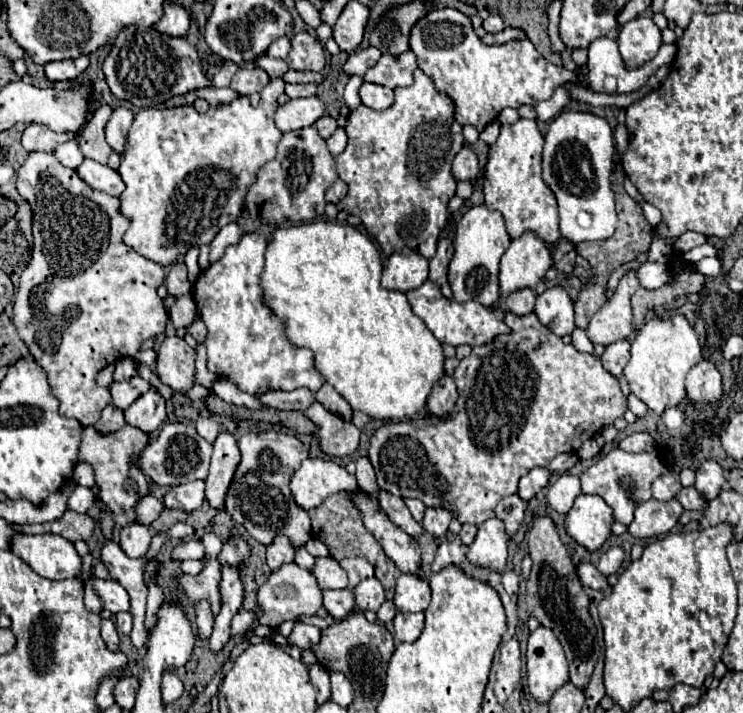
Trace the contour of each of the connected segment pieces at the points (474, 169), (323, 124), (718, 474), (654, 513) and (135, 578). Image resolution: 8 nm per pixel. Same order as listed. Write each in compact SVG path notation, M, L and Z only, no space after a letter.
M463 146L461 152L455 156L455 160L453 160L453 164L451 164L451 172L453 172L453 178L455 178L457 182L461 182L461 180L473 182L473 180L477 178L479 162L477 162L475 152L473 152L469 146Z
M323 116L323 118L319 118L319 120L315 122L315 128L317 128L319 136L327 140L327 138L337 130L337 122L335 122L335 118L331 118L331 116Z
M707 460L697 468L695 488L705 500L713 500L721 492L723 484L725 484L725 470L715 460Z
M655 498L641 502L635 510L635 520L629 524L629 534L633 538L657 538L667 534L677 526L683 506L673 498L659 502Z
M101 512L99 518L101 532L107 538L103 550L101 550L101 560L107 566L111 578L115 578L129 594L131 598L131 614L133 614L133 630L129 634L129 640L135 648L143 648L147 640L147 630L145 630L145 600L147 600L147 586L143 580L143 560L133 560L123 554L119 544L113 540L113 526L115 522L107 512Z

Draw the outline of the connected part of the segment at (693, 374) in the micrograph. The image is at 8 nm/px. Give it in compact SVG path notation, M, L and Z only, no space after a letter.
M701 360L685 378L685 390L687 398L695 402L705 404L717 404L723 398L723 378L717 370L717 366L709 360Z

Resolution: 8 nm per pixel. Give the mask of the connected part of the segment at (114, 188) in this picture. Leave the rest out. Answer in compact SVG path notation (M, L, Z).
M85 158L79 166L77 166L77 176L87 182L91 188L105 192L109 196L121 196L121 192L125 190L123 180L119 178L119 174L115 170L111 170L109 166L103 166L91 158Z

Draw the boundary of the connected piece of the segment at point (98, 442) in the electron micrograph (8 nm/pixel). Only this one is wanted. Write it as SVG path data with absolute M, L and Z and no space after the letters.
M125 424L115 434L99 434L93 426L83 428L81 444L79 444L78 462L89 462L95 470L95 484L99 486L99 498L111 512L123 512L135 508L135 504L149 494L149 484L145 474L133 464L133 458L147 446L149 434L143 430Z

